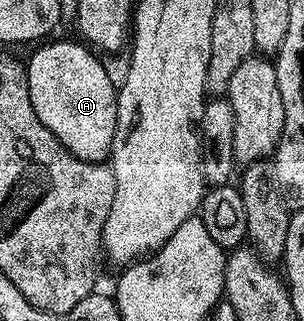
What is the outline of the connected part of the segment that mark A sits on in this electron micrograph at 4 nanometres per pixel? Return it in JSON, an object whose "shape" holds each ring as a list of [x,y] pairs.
{"shape":[[[56,39],[33,47],[36,49],[32,57],[26,60],[34,114],[42,118],[42,126],[46,126],[46,130],[50,130],[50,134],[54,134],[54,138],[58,138],[58,142],[70,150],[70,154],[95,164],[107,161],[112,155],[118,118],[117,85],[110,82],[105,61],[100,61],[101,57],[89,45],[75,39]]]}

